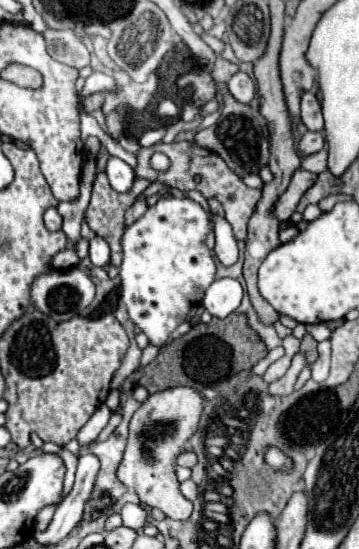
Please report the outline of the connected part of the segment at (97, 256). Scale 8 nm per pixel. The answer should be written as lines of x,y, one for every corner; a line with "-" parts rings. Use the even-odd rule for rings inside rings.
102,237
90,239
90,259
94,267
104,267
110,263
110,247

